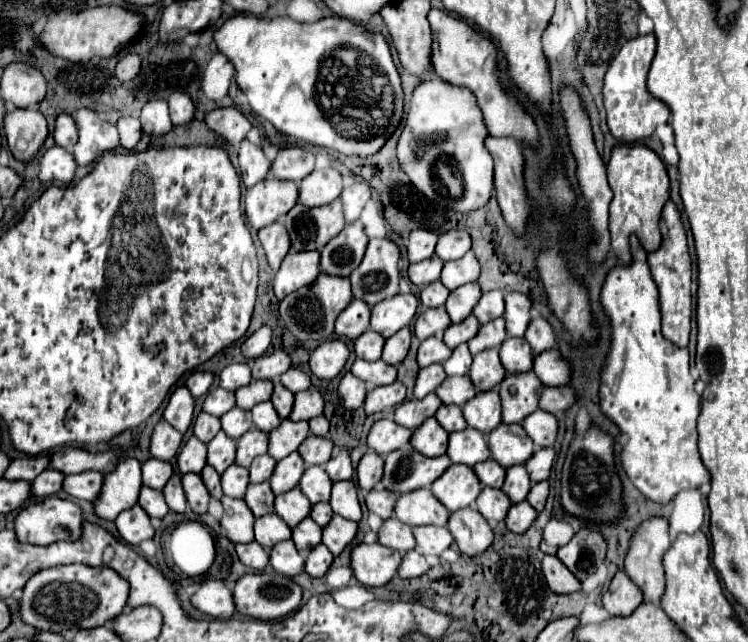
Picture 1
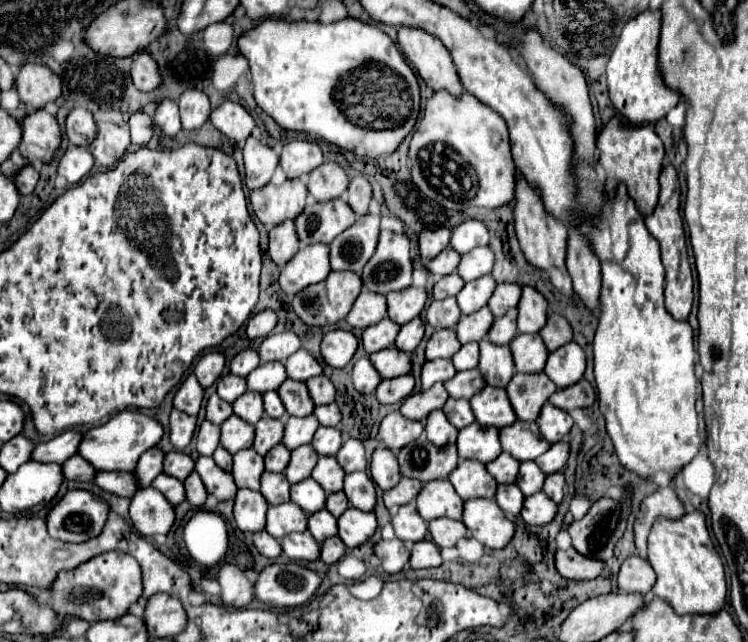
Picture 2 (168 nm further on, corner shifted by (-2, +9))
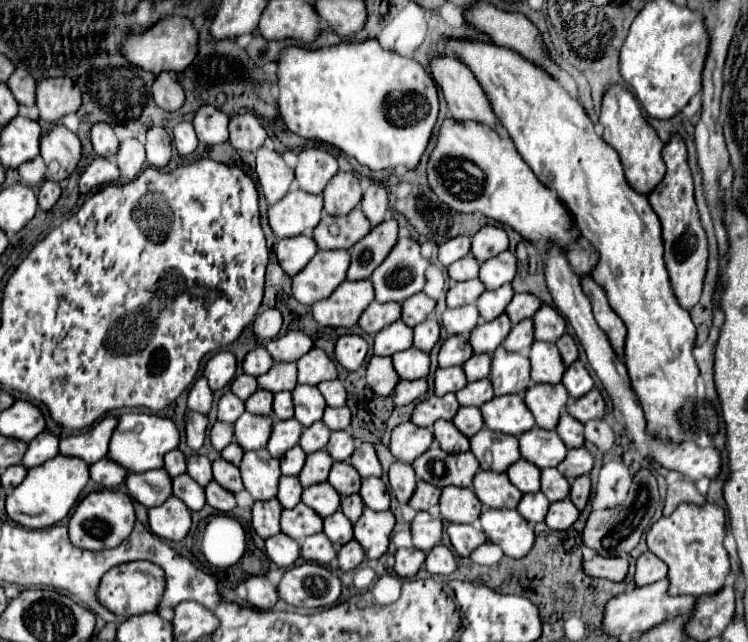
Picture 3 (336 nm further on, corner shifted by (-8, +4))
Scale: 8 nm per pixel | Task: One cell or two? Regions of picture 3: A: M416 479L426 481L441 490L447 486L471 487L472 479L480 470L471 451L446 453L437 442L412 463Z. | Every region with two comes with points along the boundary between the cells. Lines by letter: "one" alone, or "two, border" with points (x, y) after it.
A: one

